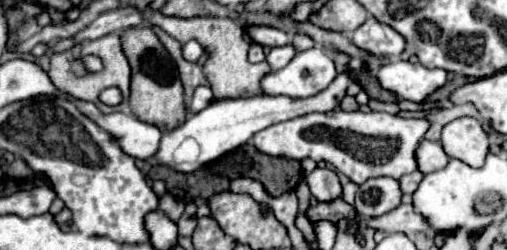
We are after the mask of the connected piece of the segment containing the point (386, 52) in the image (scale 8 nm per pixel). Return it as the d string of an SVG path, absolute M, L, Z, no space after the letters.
M369 16L365 20L365 24L361 24L351 34L351 40L359 48L369 50L369 52L373 52L385 60L389 60L391 56L399 56L407 46L405 38L401 38L401 34L397 34L397 30L377 22L373 16Z

